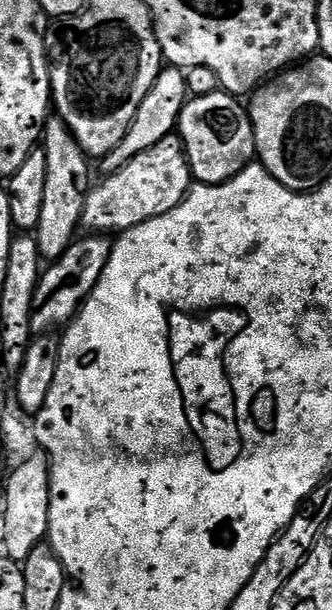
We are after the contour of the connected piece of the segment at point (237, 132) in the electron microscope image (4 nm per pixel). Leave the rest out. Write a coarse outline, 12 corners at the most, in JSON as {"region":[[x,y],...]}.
{"region":[[220,89],[180,113],[190,174],[237,180],[255,158],[250,112]]}

